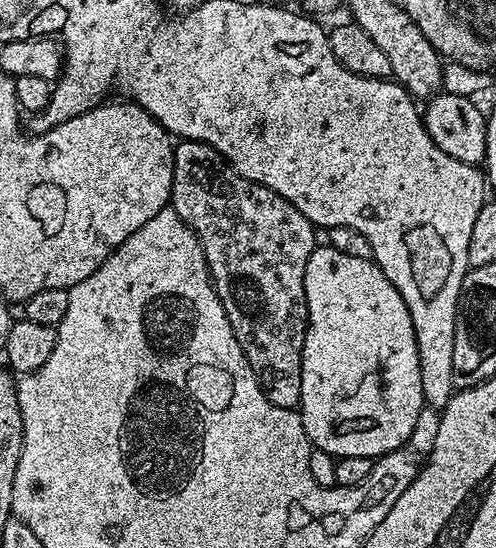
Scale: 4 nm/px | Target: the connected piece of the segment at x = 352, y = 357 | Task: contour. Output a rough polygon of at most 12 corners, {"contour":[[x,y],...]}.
{"contour":[[308,258],[300,415],[336,458],[424,407],[408,304],[373,259]]}

